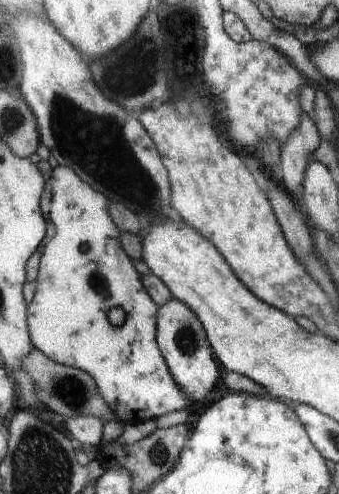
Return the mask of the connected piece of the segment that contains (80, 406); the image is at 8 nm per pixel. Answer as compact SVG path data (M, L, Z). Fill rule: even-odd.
M35 347L29 355L24 356L22 367L34 380L37 396L42 400L43 405L51 411L67 418L83 415L95 417L103 423L119 421L101 398L97 387L91 387L93 379L85 371L51 362L51 359L42 355Z

